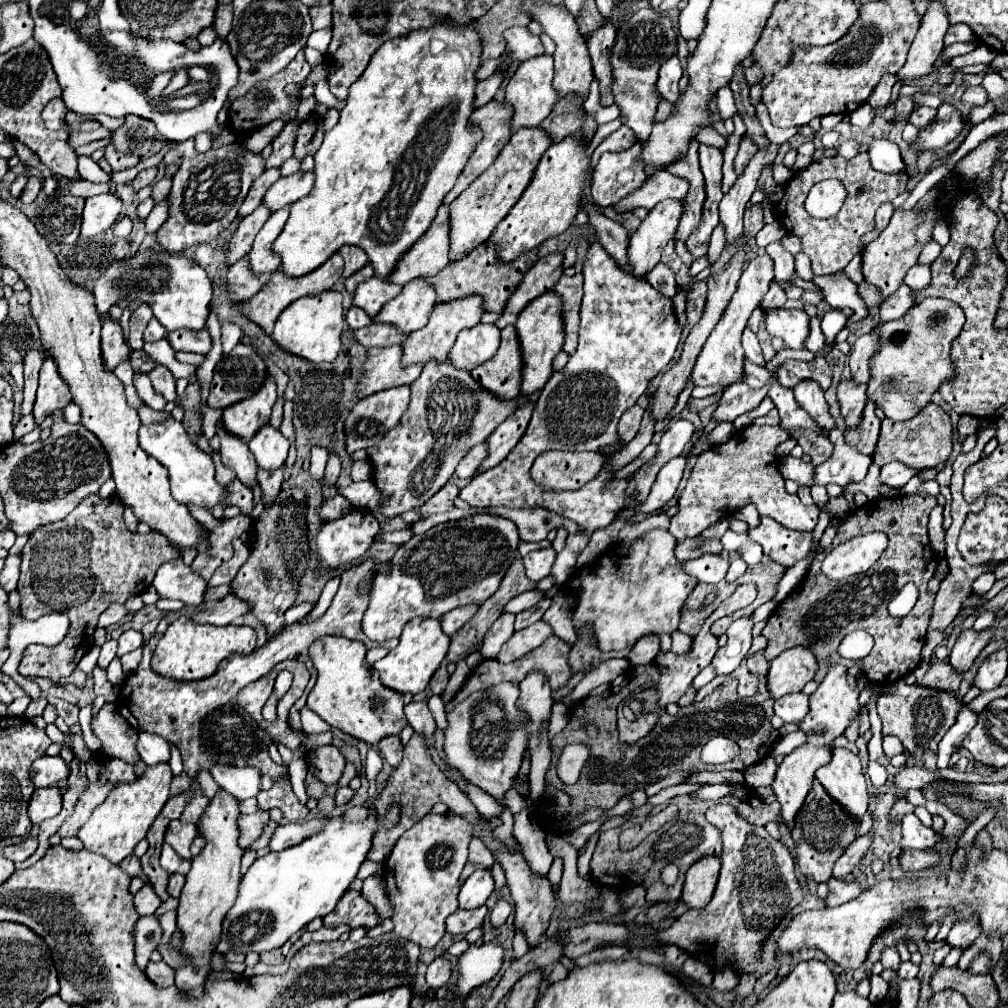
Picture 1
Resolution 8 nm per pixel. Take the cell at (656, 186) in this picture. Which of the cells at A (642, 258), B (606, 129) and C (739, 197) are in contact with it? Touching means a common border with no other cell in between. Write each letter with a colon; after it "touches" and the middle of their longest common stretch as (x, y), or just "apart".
A: touches (665, 199)
B: apart
C: apart

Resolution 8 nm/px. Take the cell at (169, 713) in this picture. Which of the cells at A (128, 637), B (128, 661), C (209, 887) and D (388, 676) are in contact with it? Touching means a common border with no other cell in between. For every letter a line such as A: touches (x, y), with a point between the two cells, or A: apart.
A: touches (142, 638)
B: touches (139, 662)
C: touches (203, 810)
D: touches (395, 646)

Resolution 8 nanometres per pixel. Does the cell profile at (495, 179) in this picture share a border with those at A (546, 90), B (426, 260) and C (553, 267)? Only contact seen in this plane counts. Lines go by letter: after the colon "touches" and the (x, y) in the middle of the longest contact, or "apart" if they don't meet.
A: touches (526, 127)
B: touches (448, 234)
C: apart

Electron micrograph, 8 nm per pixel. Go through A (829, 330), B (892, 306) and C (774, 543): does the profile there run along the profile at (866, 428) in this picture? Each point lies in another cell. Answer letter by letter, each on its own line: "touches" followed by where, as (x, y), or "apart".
A: apart
B: apart
C: apart

